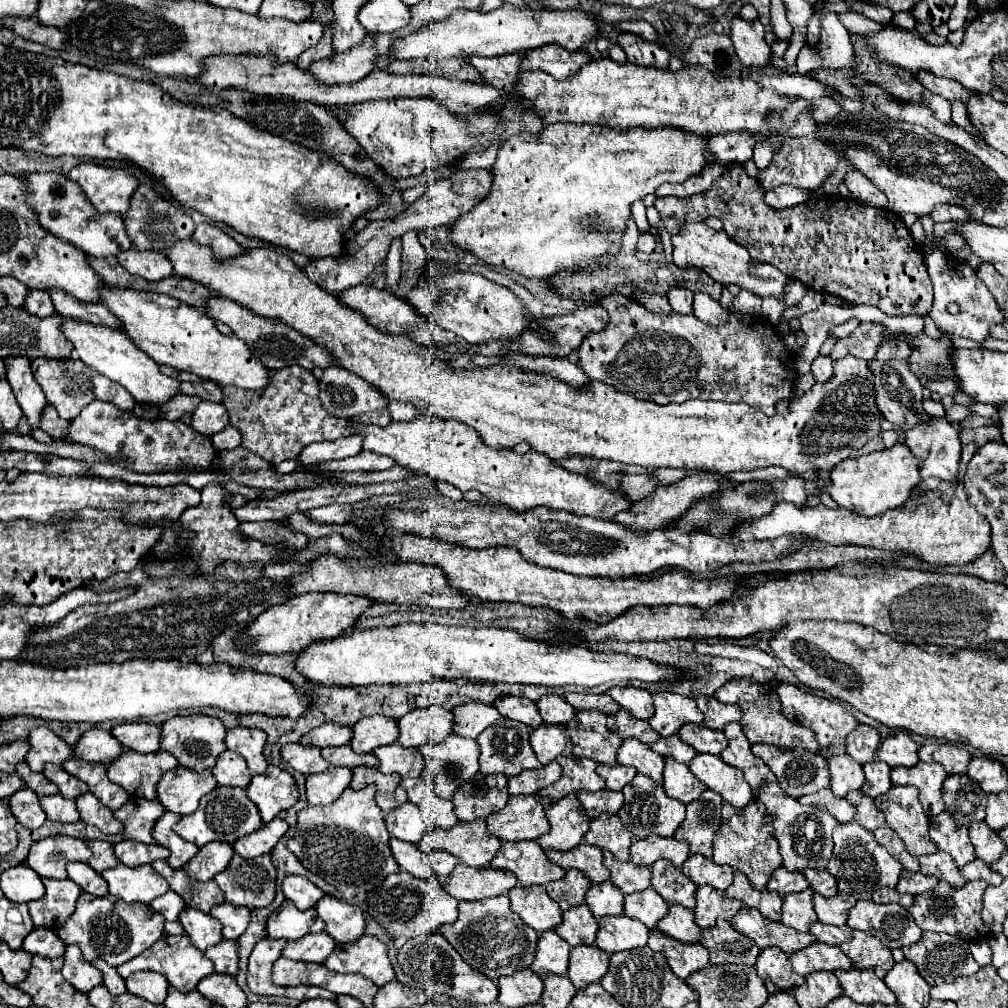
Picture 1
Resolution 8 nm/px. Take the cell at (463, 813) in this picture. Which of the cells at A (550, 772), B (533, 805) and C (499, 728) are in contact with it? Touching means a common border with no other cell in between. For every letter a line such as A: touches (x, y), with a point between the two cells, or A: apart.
A: touches (507, 787)
B: touches (499, 809)
C: touches (493, 773)

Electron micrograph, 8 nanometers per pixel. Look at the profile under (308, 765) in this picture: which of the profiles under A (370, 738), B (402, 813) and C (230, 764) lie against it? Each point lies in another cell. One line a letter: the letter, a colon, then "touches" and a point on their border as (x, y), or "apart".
A: apart
B: apart
C: apart

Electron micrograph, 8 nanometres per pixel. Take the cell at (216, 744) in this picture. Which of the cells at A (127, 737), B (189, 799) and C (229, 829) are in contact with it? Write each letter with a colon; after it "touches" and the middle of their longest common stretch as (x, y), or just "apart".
A: touches (160, 736)
B: touches (193, 769)
C: apart

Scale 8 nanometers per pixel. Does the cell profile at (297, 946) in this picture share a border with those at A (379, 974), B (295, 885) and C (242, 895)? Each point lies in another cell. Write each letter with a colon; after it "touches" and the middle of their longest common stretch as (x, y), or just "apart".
A: touches (329, 953)
B: apart
C: apart

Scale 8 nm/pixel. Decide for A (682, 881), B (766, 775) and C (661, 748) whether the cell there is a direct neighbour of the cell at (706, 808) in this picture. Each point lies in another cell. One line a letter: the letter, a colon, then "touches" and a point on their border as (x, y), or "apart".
A: apart
B: apart
C: apart

